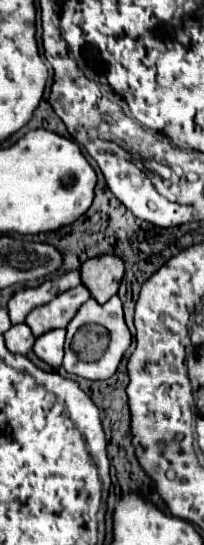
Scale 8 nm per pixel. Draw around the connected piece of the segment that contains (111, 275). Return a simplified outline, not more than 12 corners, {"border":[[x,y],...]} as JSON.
{"border":[[114,254],[82,264],[82,284],[104,304],[126,264]]}

